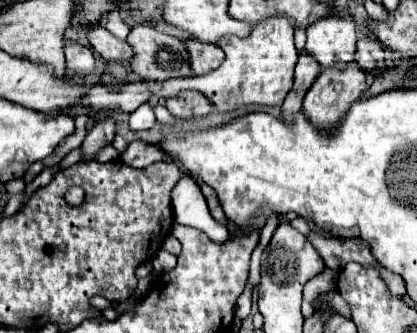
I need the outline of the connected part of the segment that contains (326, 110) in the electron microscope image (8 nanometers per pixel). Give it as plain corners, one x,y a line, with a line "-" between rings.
355,61
347,63
343,69
335,69
335,67
321,69
319,77
309,87
309,91
303,99
303,109
305,109
305,115
309,117
309,121
313,121
317,127
331,129
331,125
335,125
345,115
345,111
351,107
351,103
357,101
361,97
361,93
367,89
365,77
367,77
367,73

